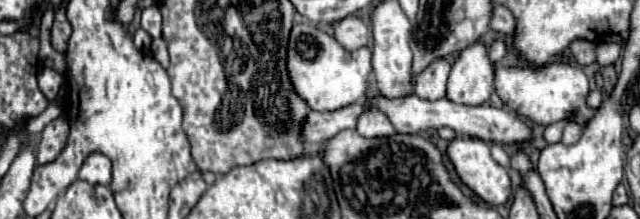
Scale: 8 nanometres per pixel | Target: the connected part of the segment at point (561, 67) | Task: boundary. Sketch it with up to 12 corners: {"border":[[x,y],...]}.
{"border":[[498,68],[494,84],[510,110],[540,126],[586,126],[584,70]]}

